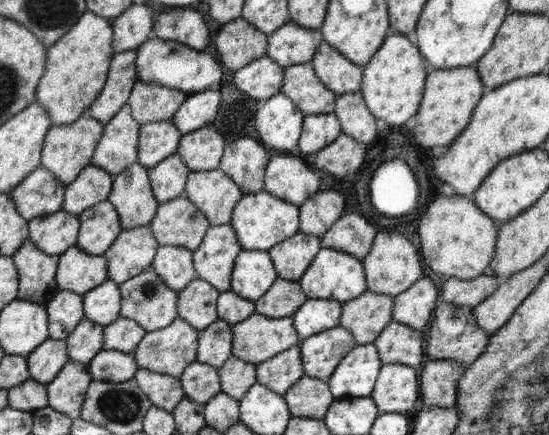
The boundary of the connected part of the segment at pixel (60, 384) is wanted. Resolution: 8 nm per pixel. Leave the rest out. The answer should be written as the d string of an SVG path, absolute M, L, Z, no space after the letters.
M71 360L65 363L57 376L46 384L49 407L71 419L79 418L91 381L87 364Z

